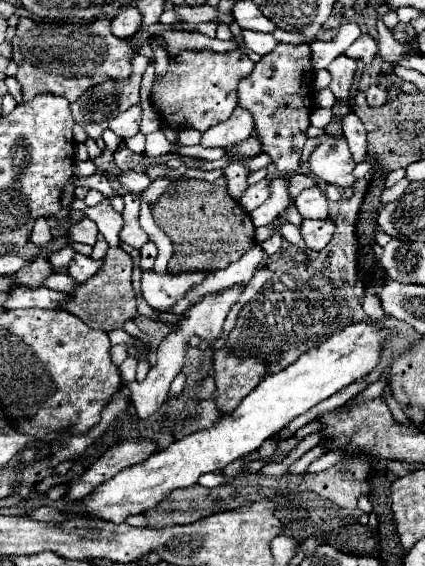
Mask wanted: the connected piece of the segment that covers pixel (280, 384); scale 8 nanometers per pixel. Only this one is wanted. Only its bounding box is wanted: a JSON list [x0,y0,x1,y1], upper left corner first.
[72,324,388,522]

